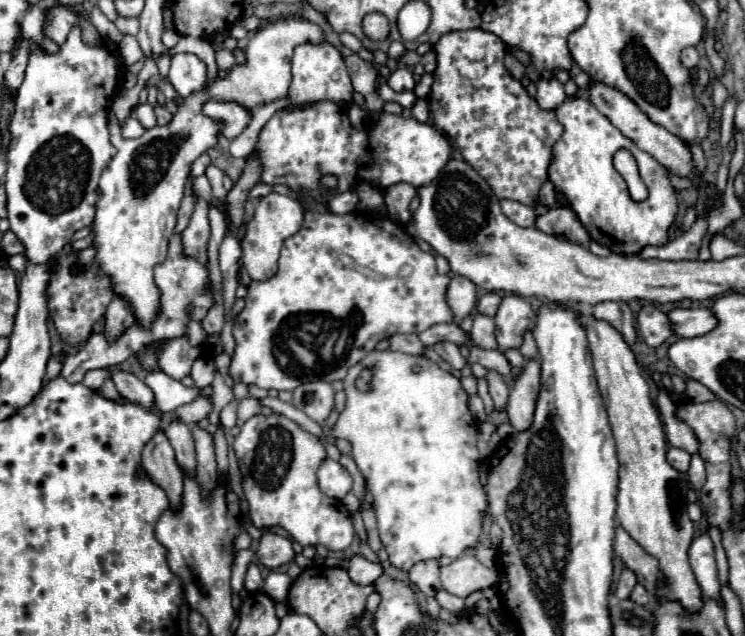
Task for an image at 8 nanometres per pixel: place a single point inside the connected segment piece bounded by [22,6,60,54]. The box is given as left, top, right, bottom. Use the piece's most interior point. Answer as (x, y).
(32, 28)

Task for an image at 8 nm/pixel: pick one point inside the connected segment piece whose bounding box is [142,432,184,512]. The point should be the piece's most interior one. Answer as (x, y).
(158, 460)

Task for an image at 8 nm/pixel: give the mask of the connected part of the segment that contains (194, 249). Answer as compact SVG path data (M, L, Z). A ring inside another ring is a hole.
M200 196L194 198L194 212L186 230L180 234L182 238L182 254L188 258L196 258L200 264L208 262L206 248L210 238L210 224L208 224L208 202Z

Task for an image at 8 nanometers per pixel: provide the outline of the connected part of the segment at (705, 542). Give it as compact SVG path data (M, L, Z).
M708 532L700 534L692 546L690 546L690 566L694 570L694 576L704 592L706 598L716 600L720 606L724 606L724 600L720 596L720 580L718 580L718 568L714 558L714 544Z

